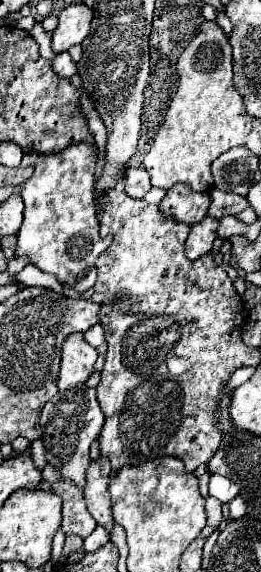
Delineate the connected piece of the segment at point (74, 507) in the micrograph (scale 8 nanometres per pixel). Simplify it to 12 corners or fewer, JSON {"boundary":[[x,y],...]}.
{"boundary":[[62,479],[52,491],[64,501],[62,531],[86,539],[96,521],[82,489]]}

